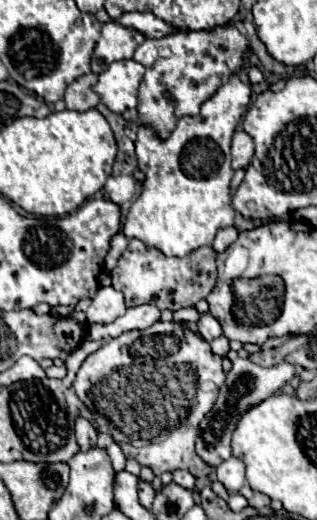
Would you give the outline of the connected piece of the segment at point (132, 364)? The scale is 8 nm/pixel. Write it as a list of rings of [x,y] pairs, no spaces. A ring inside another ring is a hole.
[[[158,320],[150,328],[144,330],[130,330],[118,338],[112,338],[94,354],[90,354],[74,380],[74,390],[78,398],[98,414],[108,418],[108,426],[112,430],[112,438],[120,444],[122,452],[128,458],[136,458],[140,464],[150,466],[154,474],[162,474],[174,468],[186,468],[196,478],[204,478],[210,474],[210,466],[196,454],[194,442],[198,436],[198,424],[202,416],[212,408],[220,386],[224,384],[224,370],[222,360],[210,350],[210,344],[188,326],[180,322],[162,322]],[[200,374],[216,374],[216,384],[210,386],[208,382],[200,382]]]

